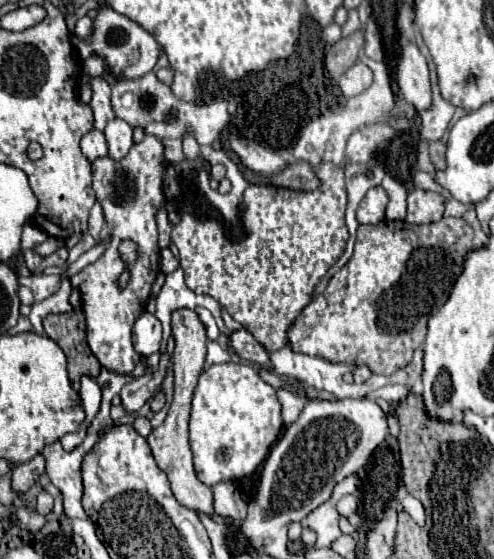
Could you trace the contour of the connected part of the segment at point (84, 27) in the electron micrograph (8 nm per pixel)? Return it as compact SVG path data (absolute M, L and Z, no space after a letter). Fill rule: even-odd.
M82 16L78 22L76 22L76 36L80 36L82 40L88 40L88 36L92 36L92 20L88 16Z

